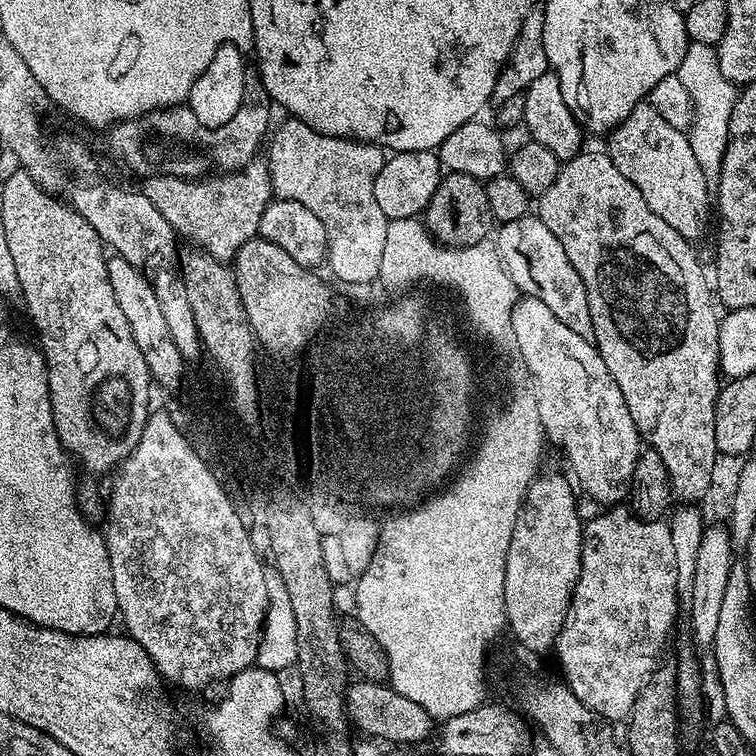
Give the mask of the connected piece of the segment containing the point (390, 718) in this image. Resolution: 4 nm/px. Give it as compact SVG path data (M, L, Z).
M363 678L349 683L346 689L346 711L349 721L355 727L357 724L364 731L362 733L365 737L377 742L389 740L389 745L392 746L420 746L434 732L434 717L422 710L418 702L402 698L402 694L395 692L387 683L376 683Z

